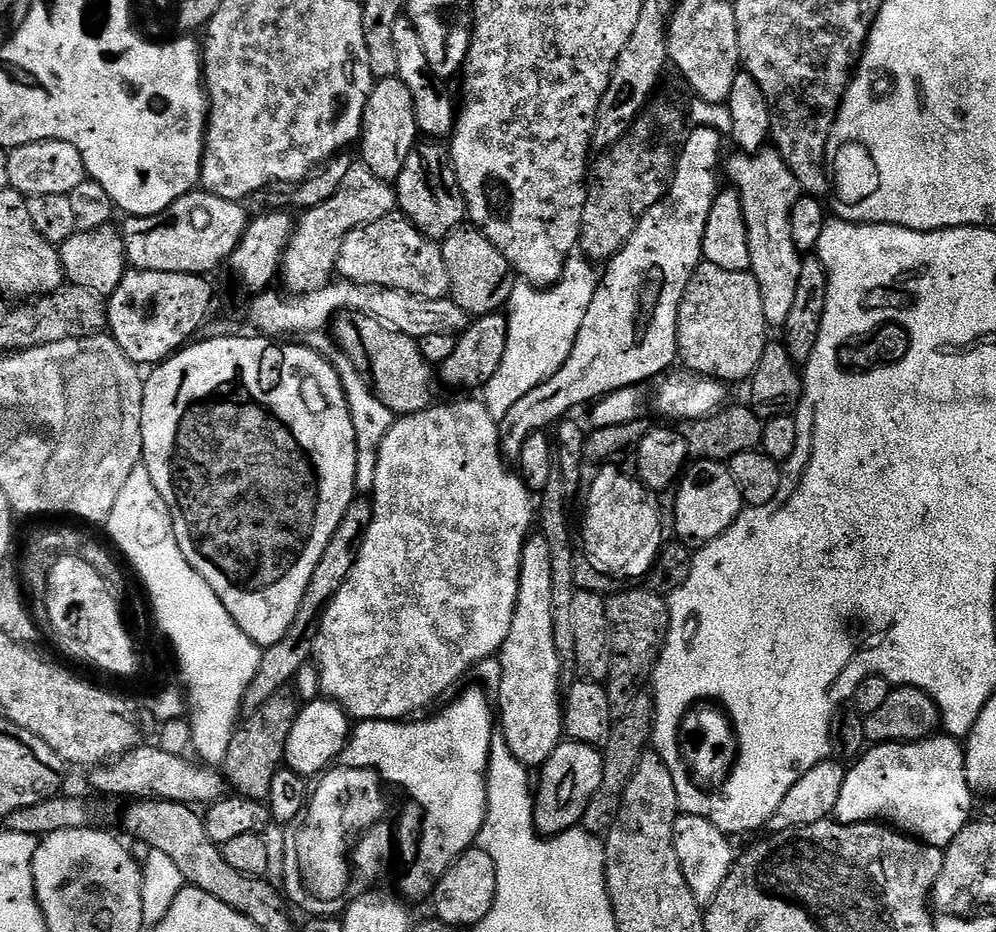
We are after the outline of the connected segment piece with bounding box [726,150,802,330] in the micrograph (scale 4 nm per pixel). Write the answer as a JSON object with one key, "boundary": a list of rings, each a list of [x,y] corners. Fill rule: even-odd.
{"boundary":[[[761,150],[751,154],[735,154],[727,157],[726,176],[730,179],[731,187],[736,189],[742,202],[742,210],[746,214],[746,230],[750,238],[751,273],[756,277],[758,286],[762,290],[762,310],[766,310],[766,322],[773,329],[783,329],[786,314],[790,314],[790,305],[794,302],[794,290],[798,282],[798,270],[802,259],[801,253],[796,251],[794,238],[790,238],[790,210],[794,202],[802,195],[800,184],[794,178],[792,169],[775,150]]]}

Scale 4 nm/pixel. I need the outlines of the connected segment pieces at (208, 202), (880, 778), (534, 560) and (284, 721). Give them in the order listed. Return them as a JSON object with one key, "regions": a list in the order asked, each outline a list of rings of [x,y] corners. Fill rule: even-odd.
{"regions":[[[[193,190],[158,214],[128,216],[122,224],[122,235],[129,265],[142,272],[209,274],[223,260],[231,261],[242,234],[248,229],[250,212],[244,207],[243,203]]],[[[933,734],[925,740],[915,740],[909,744],[877,744],[869,747],[845,771],[842,795],[838,797],[834,816],[841,824],[887,822],[909,837],[945,849],[973,819],[972,799],[974,793],[966,778],[961,741],[947,734]]],[[[541,534],[529,535],[522,550],[522,570],[518,586],[518,602],[514,606],[514,622],[510,622],[510,634],[502,642],[498,653],[500,660],[500,708],[498,704],[498,728],[504,731],[502,743],[510,746],[510,754],[518,758],[527,769],[541,769],[544,763],[558,750],[565,739],[564,702],[562,699],[561,662],[554,642],[553,589],[550,566],[550,547]]],[[[291,687],[283,688],[278,690],[278,694],[274,694],[274,698],[266,701],[266,706],[251,713],[247,717],[248,721],[245,719],[232,733],[230,750],[226,750],[222,765],[222,775],[227,787],[235,795],[261,802],[267,801],[274,774],[278,774],[284,764],[286,742],[290,738],[290,730],[301,707],[301,701],[295,691]]]]}

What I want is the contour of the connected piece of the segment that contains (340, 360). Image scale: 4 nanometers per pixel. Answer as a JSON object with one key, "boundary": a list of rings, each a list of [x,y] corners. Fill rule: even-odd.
{"boundary":[[[309,332],[306,336],[306,343],[319,356],[326,357],[330,362],[330,366],[334,366],[334,370],[340,375],[342,390],[346,394],[346,402],[350,410],[350,418],[354,422],[354,434],[358,438],[358,459],[355,462],[355,488],[359,495],[369,495],[371,493],[371,485],[366,479],[364,464],[368,468],[376,467],[378,464],[376,451],[382,446],[382,438],[386,438],[386,434],[396,423],[398,417],[396,413],[390,411],[386,406],[382,406],[382,402],[378,402],[378,398],[370,390],[368,383],[362,378],[362,374],[358,374],[358,370],[354,370],[354,362],[350,362],[350,358],[346,358],[346,354],[337,346],[331,335],[324,332]]]}

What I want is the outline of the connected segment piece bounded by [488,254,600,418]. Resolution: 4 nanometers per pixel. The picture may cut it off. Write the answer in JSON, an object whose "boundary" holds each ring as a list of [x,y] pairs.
{"boundary":[[[573,254],[567,260],[562,278],[550,289],[538,289],[520,280],[513,283],[506,305],[506,353],[488,385],[492,391],[490,407],[493,416],[504,416],[519,398],[548,381],[565,365],[599,284],[600,274],[594,268],[591,261]]]}

